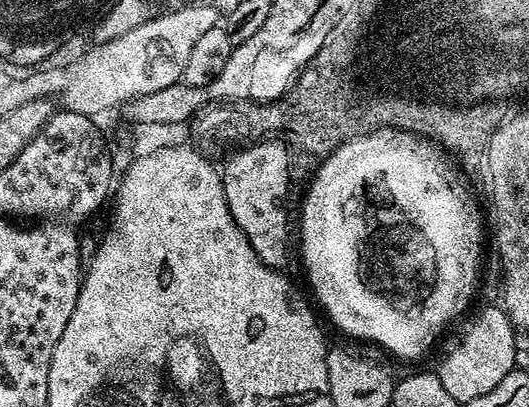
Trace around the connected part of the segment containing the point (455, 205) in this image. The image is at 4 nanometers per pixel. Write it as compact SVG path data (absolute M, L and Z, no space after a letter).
M379 130L348 140L322 161L308 185L300 215L300 237L305 239L301 246L307 249L309 266L311 266L307 273L307 280L332 322L345 333L355 338L371 340L397 356L415 358L426 350L448 323L449 326L456 321L463 314L461 312L468 309L472 303L467 298L467 294L469 294L471 280L473 280L475 258L483 258L481 239L483 239L485 228L477 228L475 212L471 212L467 196L465 196L463 188L459 186L455 174L443 164L443 160L427 144L423 144L409 135Z

